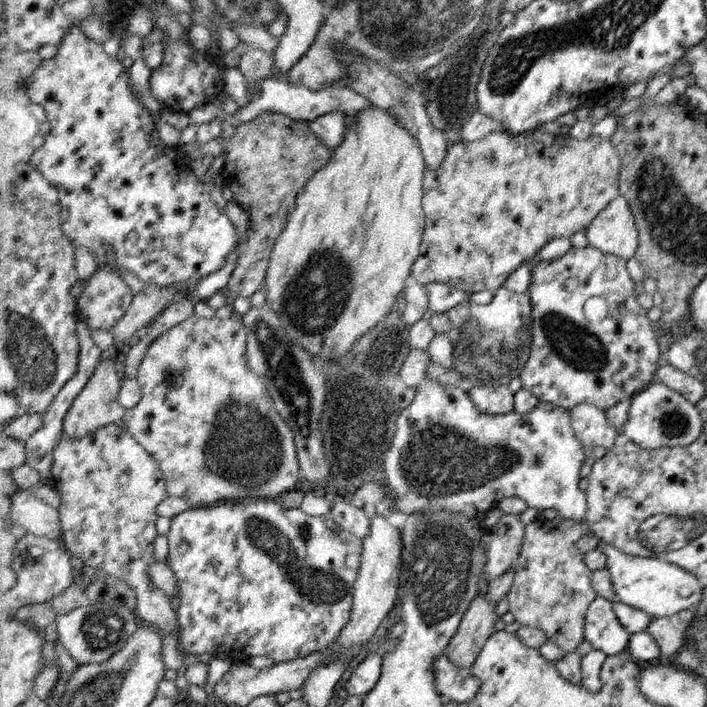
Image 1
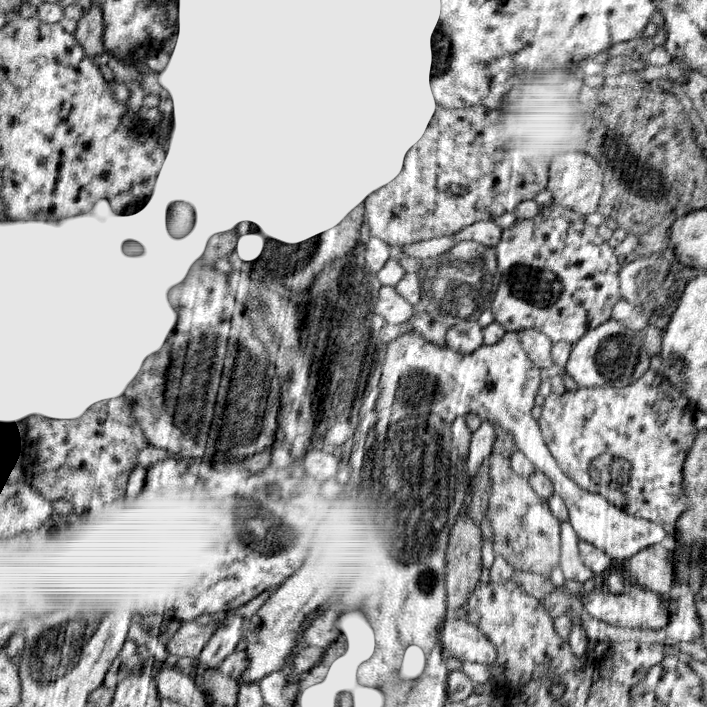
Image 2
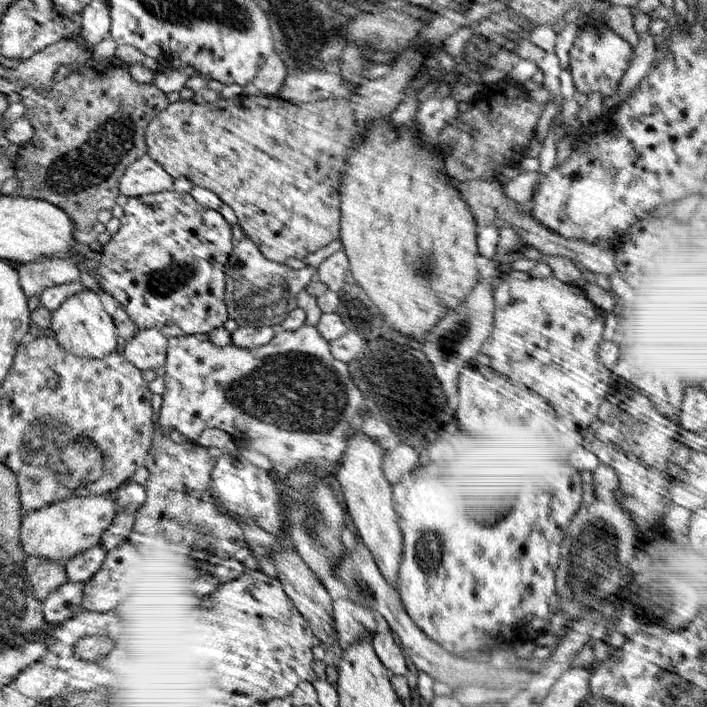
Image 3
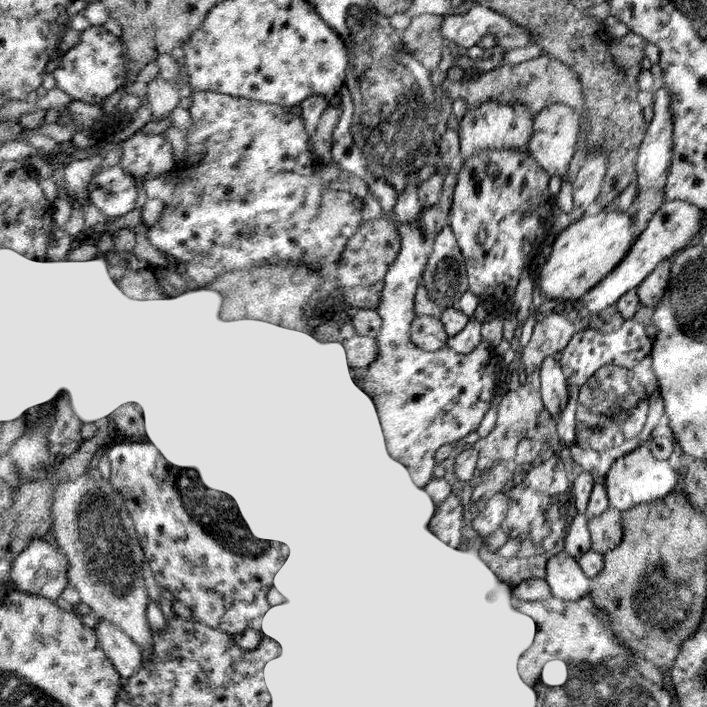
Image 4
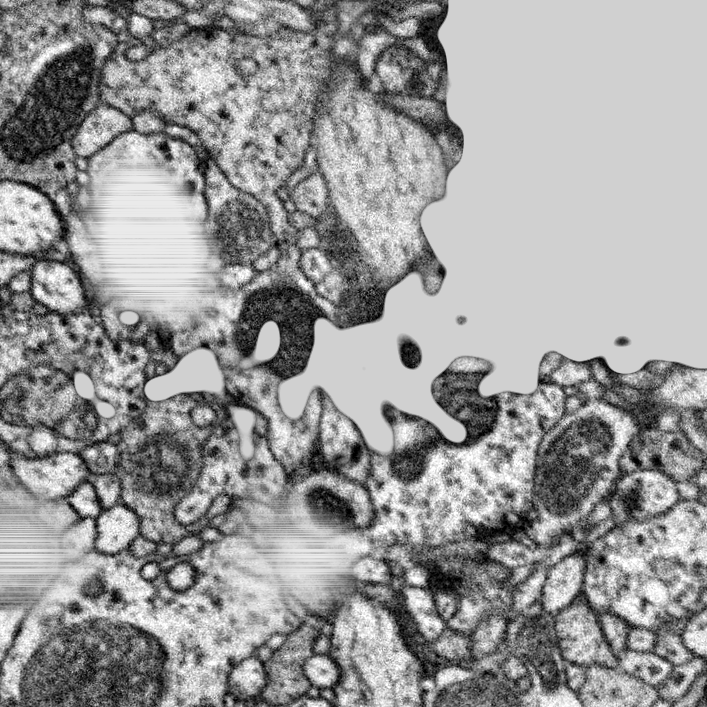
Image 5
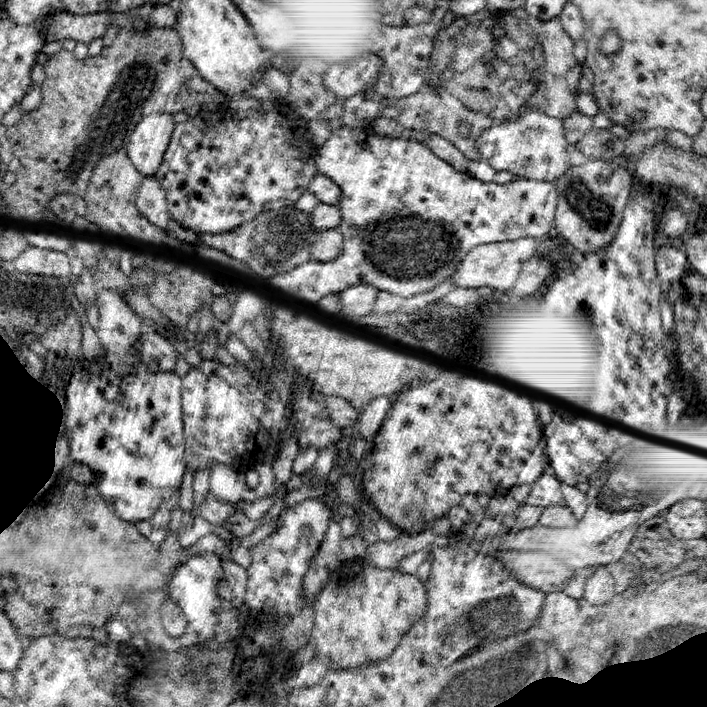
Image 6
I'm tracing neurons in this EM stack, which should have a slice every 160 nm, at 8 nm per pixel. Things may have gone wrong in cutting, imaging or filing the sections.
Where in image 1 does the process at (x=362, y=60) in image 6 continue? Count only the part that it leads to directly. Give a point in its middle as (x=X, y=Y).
(x=592, y=426)

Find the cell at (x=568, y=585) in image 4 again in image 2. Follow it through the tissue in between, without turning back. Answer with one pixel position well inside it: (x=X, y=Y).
(x=571, y=565)

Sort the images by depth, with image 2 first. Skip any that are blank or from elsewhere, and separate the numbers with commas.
2, 1, 3, 5, 6, 4

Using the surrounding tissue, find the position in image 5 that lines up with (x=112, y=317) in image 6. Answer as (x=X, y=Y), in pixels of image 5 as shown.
(x=286, y=3)

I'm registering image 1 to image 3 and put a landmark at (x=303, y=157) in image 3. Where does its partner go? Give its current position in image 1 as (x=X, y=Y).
(x=456, y=194)

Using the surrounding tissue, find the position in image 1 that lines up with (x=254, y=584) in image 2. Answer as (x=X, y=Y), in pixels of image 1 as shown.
(x=299, y=633)

